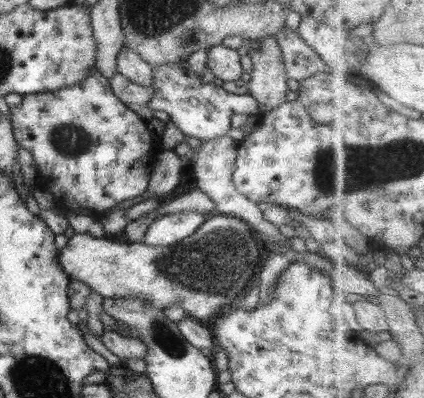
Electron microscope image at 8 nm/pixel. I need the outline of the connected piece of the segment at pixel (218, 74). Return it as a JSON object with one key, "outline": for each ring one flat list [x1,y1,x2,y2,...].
{"outline":[[214,45,207,50,206,68,214,74,214,78,224,81,238,81,243,73,241,65,242,52,228,49,224,45]]}

